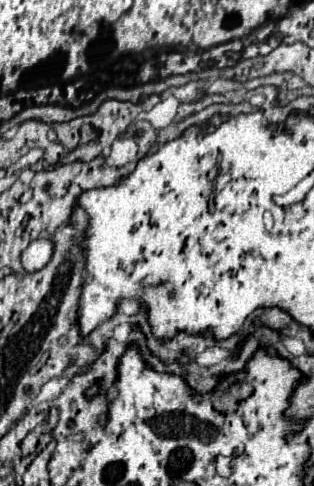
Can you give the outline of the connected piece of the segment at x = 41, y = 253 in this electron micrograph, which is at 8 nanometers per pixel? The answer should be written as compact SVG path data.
M38 238L30 242L30 246L22 252L22 266L26 272L38 272L44 268L54 252L54 242L48 238Z

